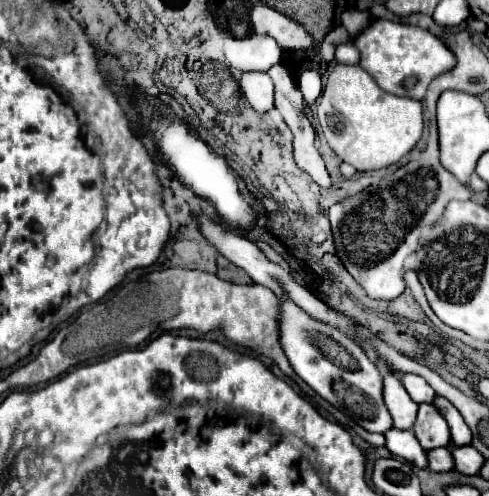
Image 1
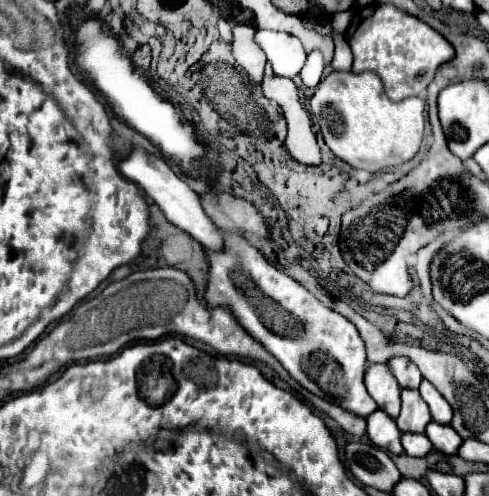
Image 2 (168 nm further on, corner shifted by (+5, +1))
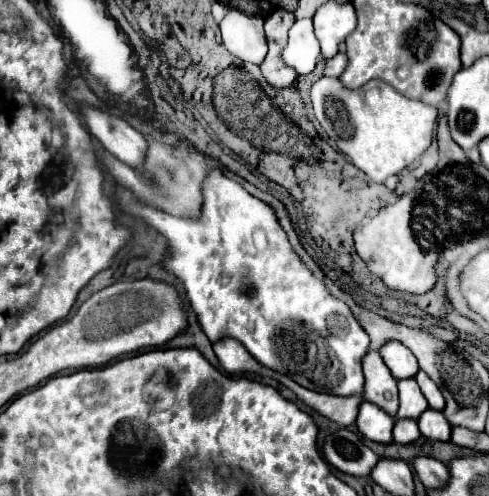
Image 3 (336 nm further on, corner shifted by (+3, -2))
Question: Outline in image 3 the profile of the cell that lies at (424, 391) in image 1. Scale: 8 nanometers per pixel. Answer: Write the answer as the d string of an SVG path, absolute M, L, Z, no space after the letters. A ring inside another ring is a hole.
M393 340L393 342L385 342L379 350L383 362L387 364L387 368L391 370L391 374L395 378L413 378L419 370L417 358L413 356L413 352L409 348L405 348L401 342Z

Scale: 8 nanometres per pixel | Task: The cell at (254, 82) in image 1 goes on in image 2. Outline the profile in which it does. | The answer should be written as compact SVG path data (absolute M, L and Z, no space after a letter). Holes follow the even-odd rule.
M233 25L233 55L237 65L249 75L253 85L261 85L263 81L263 67L265 67L265 53L259 49L259 45L253 43L255 29L251 25Z

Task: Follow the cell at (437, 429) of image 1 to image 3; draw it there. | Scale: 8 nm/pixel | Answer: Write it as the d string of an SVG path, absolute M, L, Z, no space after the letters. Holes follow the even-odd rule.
M413 378L399 380L399 412L397 418L419 418L421 412L429 408L425 396L421 396L421 390L417 388L417 382Z

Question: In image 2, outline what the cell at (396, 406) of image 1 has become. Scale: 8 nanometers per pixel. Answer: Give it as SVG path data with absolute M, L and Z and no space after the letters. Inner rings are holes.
M375 363L369 365L365 373L365 385L369 395L379 405L379 409L383 409L391 419L399 417L401 387L387 365L375 365Z

